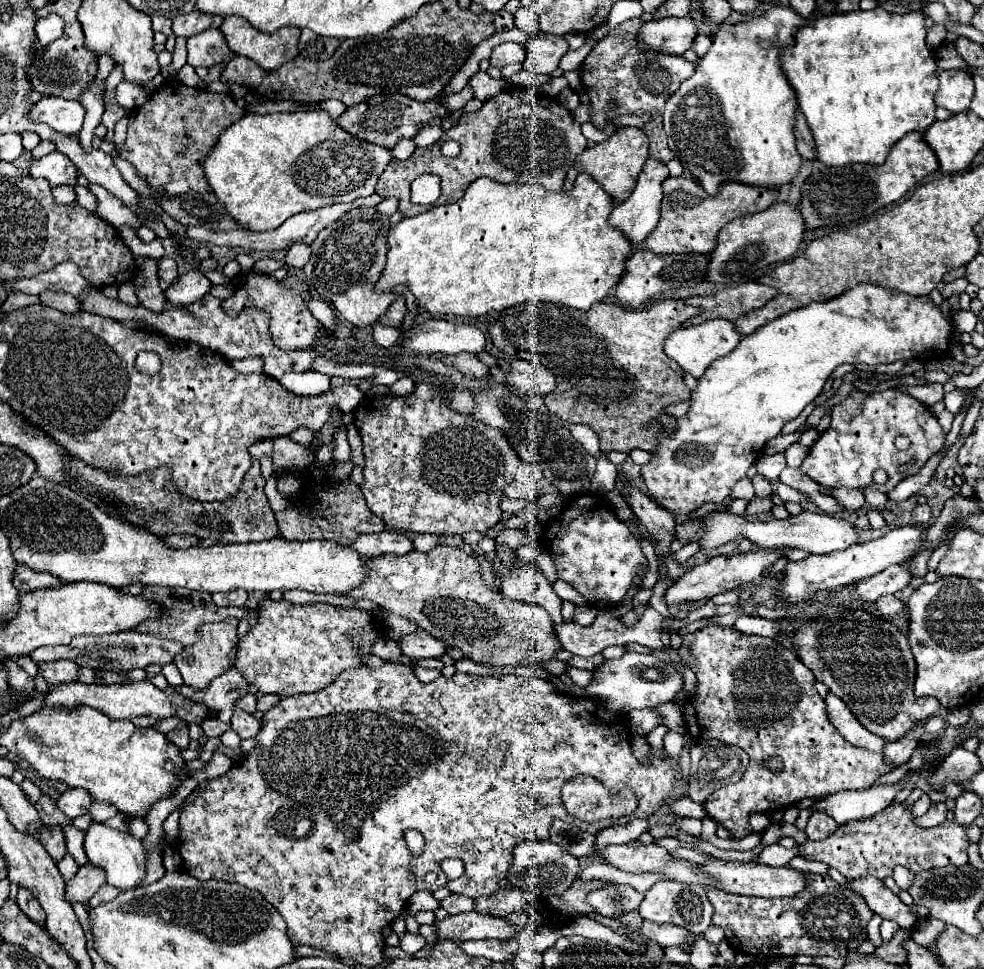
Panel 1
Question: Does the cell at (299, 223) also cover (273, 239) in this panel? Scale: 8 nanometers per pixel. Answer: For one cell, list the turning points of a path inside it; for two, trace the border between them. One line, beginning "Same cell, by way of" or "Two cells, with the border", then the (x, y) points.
Same cell, by way of (286, 232)

